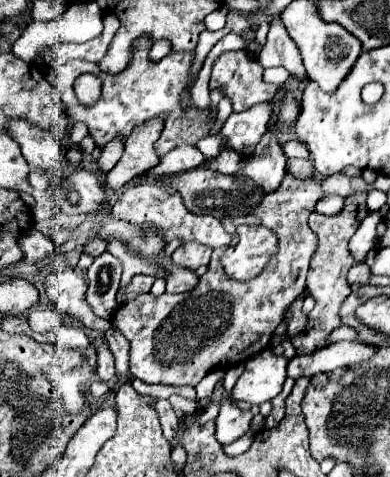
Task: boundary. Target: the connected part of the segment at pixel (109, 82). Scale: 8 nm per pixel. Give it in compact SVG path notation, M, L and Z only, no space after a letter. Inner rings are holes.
M148 35L138 37L132 47L132 61L118 75L104 73L104 71L100 71L98 63L90 63L84 59L74 59L58 69L50 69L48 81L50 81L52 89L60 95L70 123L76 123L76 121L86 123L90 129L90 137L94 139L98 149L104 149L106 143L116 137L122 137L122 141L126 141L138 125L142 125L148 119L158 117L158 115L164 115L164 131L160 133L160 139L154 143L158 157L164 157L168 151L172 151L180 143L196 145L200 139L210 135L210 129L216 123L216 117L210 117L212 107L198 109L194 103L188 107L182 107L184 91L190 93L190 89L194 87L194 83L198 79L190 71L192 61L194 61L194 51L172 51L164 59L152 61L150 59L152 43L154 43L154 39ZM84 73L92 73L102 79L102 95L100 95L98 103L90 109L84 109L76 101L74 91L72 91L72 83L76 81L76 77L80 77Z

